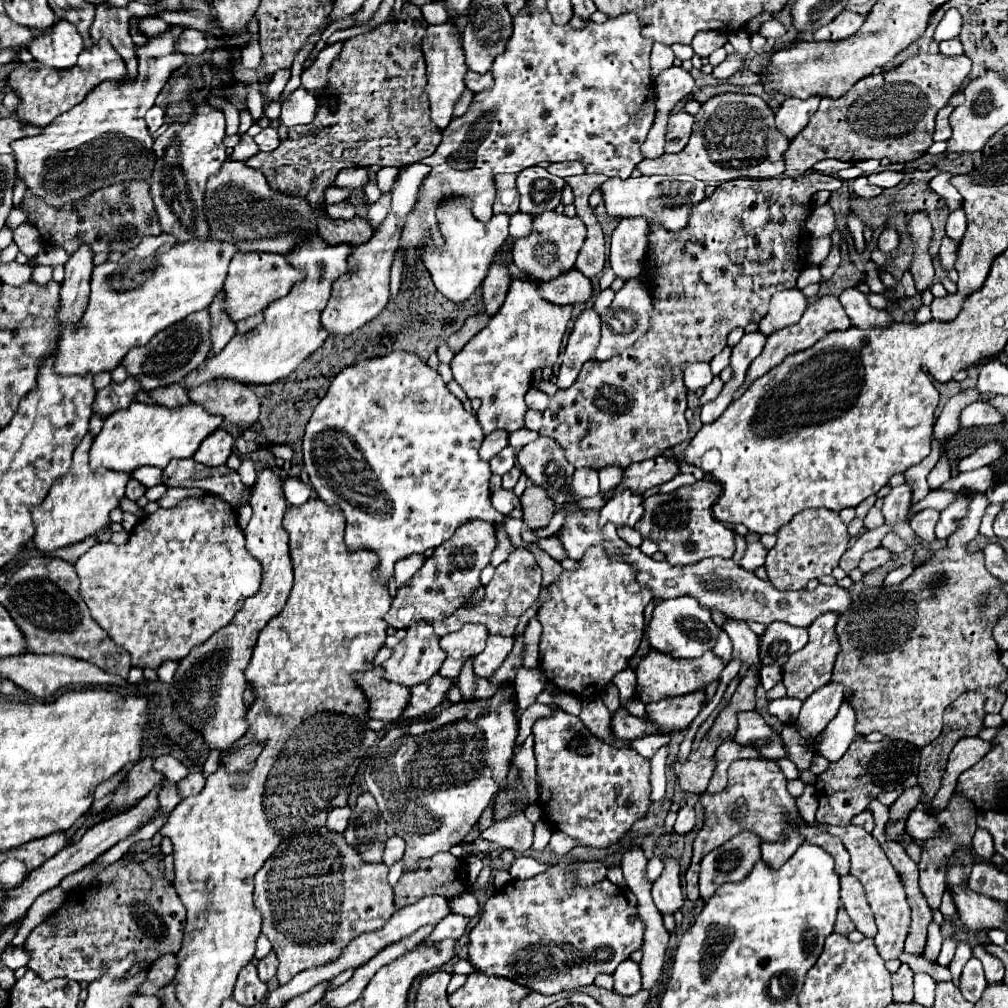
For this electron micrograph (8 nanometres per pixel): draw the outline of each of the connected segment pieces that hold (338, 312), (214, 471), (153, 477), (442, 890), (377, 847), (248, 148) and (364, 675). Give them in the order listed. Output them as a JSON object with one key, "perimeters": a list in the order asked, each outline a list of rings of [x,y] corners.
{"perimeters":[[[[413,162],[399,172],[391,190],[391,208],[387,218],[383,220],[381,228],[375,228],[373,238],[367,244],[361,244],[359,248],[353,250],[349,258],[349,272],[343,274],[333,284],[331,298],[321,314],[323,328],[329,334],[351,334],[353,330],[371,322],[389,302],[389,270],[393,264],[393,256],[399,248],[399,238],[405,226],[405,218],[413,210],[413,204],[417,202],[419,186],[427,174],[429,174],[429,166],[423,162]]],[[[193,458],[185,460],[171,460],[163,470],[163,484],[165,486],[179,486],[179,488],[201,488],[225,498],[231,506],[237,506],[241,496],[249,498],[249,490],[241,484],[241,478],[235,470],[227,466],[209,468]]],[[[137,468],[137,472],[133,472],[133,478],[145,484],[145,488],[151,488],[151,486],[161,484],[161,470],[159,468]]],[[[449,852],[445,854],[437,854],[429,860],[421,860],[421,868],[415,870],[415,872],[405,872],[401,876],[401,880],[397,882],[397,886],[393,888],[395,892],[395,908],[403,908],[403,906],[409,906],[409,904],[415,904],[417,900],[421,900],[423,896],[431,896],[431,894],[439,894],[443,898],[455,898],[467,890],[475,890],[475,888],[487,888],[489,886],[489,880],[491,880],[491,868],[485,866],[477,878],[475,884],[469,884],[467,880],[467,864],[465,860],[459,860],[455,856],[451,856]]],[[[363,792],[359,794],[357,806],[351,812],[349,826],[345,830],[345,840],[361,852],[363,860],[381,862],[387,842],[385,826],[387,824],[377,808],[377,802],[369,792]]],[[[241,134],[241,140],[239,140],[239,144],[233,148],[233,160],[245,162],[247,158],[255,156],[257,152],[259,152],[259,146],[255,144],[253,136],[249,136],[249,134]]],[[[375,668],[369,672],[357,672],[353,680],[357,680],[357,686],[369,700],[369,718],[395,722],[409,702],[409,688],[387,682],[381,676],[383,668]]]]}

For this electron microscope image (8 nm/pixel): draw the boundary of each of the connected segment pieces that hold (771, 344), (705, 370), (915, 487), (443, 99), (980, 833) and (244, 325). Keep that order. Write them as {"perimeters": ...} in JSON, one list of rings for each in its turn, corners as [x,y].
{"perimeters":[[[[823,296],[823,298],[815,300],[815,302],[811,302],[797,324],[793,324],[789,328],[783,328],[783,330],[779,330],[779,332],[775,332],[775,334],[771,334],[767,338],[767,344],[765,344],[761,356],[757,356],[757,360],[753,360],[753,364],[749,366],[749,372],[745,376],[745,384],[741,386],[741,392],[737,392],[737,396],[733,396],[733,400],[737,400],[759,376],[763,376],[771,368],[779,366],[785,360],[785,356],[811,348],[817,340],[821,340],[825,334],[829,334],[833,330],[847,330],[847,328],[851,328],[851,322],[849,322],[849,316],[845,314],[845,310],[843,310],[843,306],[841,306],[837,296]]],[[[697,362],[697,364],[689,364],[685,368],[685,386],[691,392],[695,392],[699,388],[705,388],[711,380],[713,380],[713,372],[711,372],[709,364]]],[[[933,442],[931,444],[931,454],[925,458],[925,460],[921,460],[919,464],[915,464],[915,466],[911,466],[911,468],[907,468],[905,470],[905,482],[911,486],[911,490],[913,490],[913,504],[917,504],[923,496],[927,496],[929,494],[929,484],[927,484],[927,474],[931,472],[931,468],[937,464],[937,460],[939,460],[939,454],[941,454],[941,446],[937,444],[937,442]]],[[[445,22],[445,24],[428,25],[423,36],[423,54],[425,54],[425,62],[427,62],[427,96],[431,102],[431,120],[443,130],[449,126],[451,118],[453,118],[453,106],[459,100],[461,92],[465,90],[465,72],[467,72],[467,64],[463,58],[463,48],[461,48],[461,36],[453,34],[453,24]]],[[[977,828],[977,832],[975,832],[975,836],[973,836],[973,850],[975,850],[975,854],[979,854],[981,858],[985,858],[985,860],[991,860],[991,856],[995,854],[995,848],[993,848],[993,838],[989,836],[989,832],[987,830],[983,830],[983,828]]],[[[259,312],[259,314],[251,316],[251,318],[245,318],[245,320],[241,320],[241,322],[237,324],[237,334],[245,334],[245,332],[253,330],[257,324],[261,324],[261,320],[263,320],[263,312]]]]}

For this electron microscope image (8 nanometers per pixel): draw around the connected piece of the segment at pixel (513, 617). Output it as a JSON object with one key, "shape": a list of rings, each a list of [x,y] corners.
{"shape":[[[515,548],[511,556],[495,568],[493,580],[485,586],[485,596],[475,602],[473,606],[459,608],[453,616],[449,616],[443,622],[433,624],[437,636],[445,636],[449,632],[461,630],[463,624],[473,622],[473,624],[483,624],[489,634],[499,634],[499,636],[513,636],[515,626],[519,616],[537,600],[541,590],[541,568],[535,562],[535,556],[527,548]]]}

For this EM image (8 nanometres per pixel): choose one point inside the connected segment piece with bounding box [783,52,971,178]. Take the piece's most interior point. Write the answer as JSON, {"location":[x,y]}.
{"location":[850,128]}

